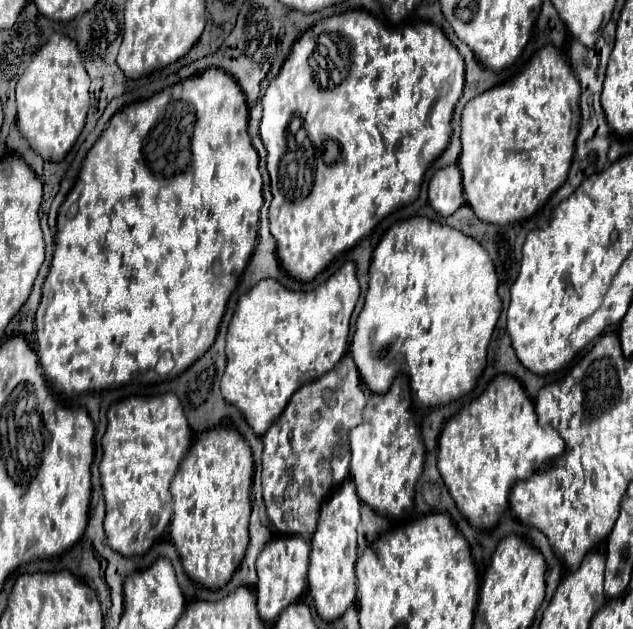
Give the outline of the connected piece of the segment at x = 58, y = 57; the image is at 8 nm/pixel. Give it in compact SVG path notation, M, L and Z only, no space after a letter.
M53 34L33 56L31 64L17 82L19 132L45 160L59 162L81 134L89 104L89 76L83 66L77 42L63 34Z

